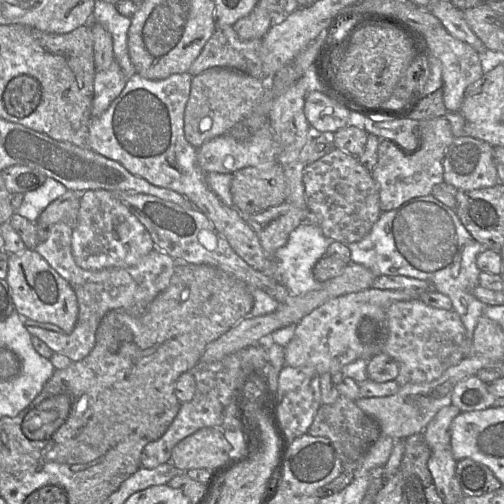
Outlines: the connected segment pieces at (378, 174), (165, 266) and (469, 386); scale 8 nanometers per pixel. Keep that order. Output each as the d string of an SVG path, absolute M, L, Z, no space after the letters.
M446 116L422 120L418 126L418 133L422 145L416 149L408 149L386 139L380 142L378 163L371 174L379 186L382 212L397 209L413 198L431 195L433 187L444 181L443 159L455 138L449 120Z
M65 222L50 226L47 239L34 250L73 288L78 303L78 318L71 333L57 333L37 326L26 326L31 336L42 340L54 353L68 357L72 362L82 360L95 345L96 330L102 318L111 310L124 310L130 315L141 315L147 306L170 282L177 261L167 253L153 249L139 263L130 267L109 267L91 271L79 267L72 255L73 228Z
M472 375L455 386L452 404L461 412L484 410L493 406L493 396L488 390L488 384Z

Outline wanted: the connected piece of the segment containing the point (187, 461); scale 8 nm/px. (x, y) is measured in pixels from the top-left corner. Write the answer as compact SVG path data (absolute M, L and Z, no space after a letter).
M204 427L177 443L168 462L182 470L209 469L212 475L228 464L231 451L221 427Z

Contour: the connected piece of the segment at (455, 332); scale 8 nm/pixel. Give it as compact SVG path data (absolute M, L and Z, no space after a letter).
M419 299L396 301L387 308L389 334L381 346L380 353L394 358L399 365L399 373L395 381L400 385L408 383L425 383L438 379L445 370L456 365L471 352L471 341L468 340L466 329L458 313L426 305Z

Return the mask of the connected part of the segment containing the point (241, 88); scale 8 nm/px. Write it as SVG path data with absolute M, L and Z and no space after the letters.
M213 67L193 76L184 113L186 140L199 148L210 139L225 134L234 124L252 112L265 91L265 79L252 77L232 68Z

